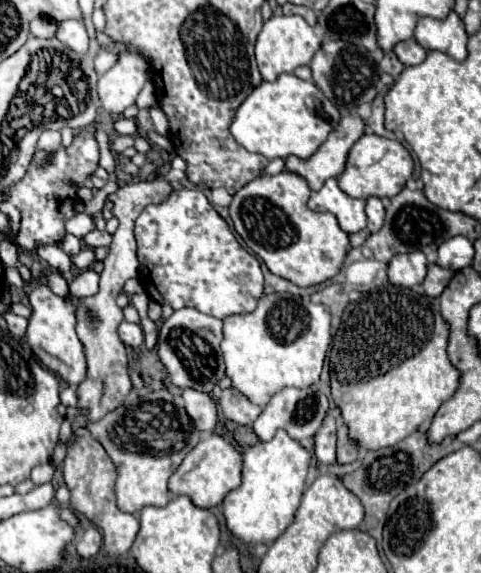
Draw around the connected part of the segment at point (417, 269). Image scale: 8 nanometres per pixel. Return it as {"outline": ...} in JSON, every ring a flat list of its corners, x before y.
{"outline":[[421,251,407,255,395,255,389,261,389,281,399,287,413,287,421,283,427,275,427,257]]}

